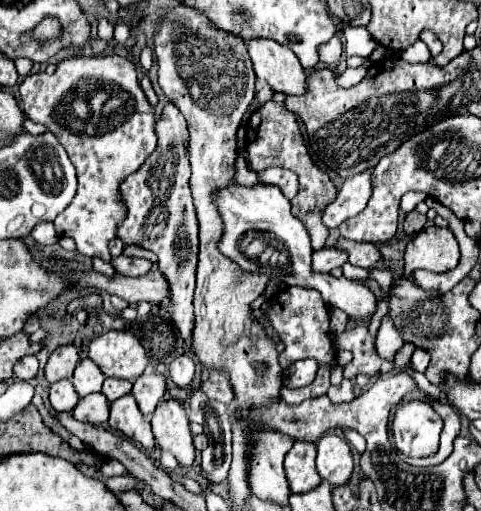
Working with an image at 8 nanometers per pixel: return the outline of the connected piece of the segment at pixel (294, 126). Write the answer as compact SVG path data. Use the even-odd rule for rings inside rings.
M275 95L269 103L265 103L259 111L255 111L249 117L247 123L247 153L251 159L251 165L259 171L259 169L267 169L267 167L285 167L291 169L293 173L297 173L299 177L299 193L293 197L291 205L293 205L293 213L305 223L311 241L313 241L313 249L319 251L325 247L325 241L329 237L329 229L323 225L321 217L323 217L323 209L335 201L337 197L337 189L331 183L329 175L325 171L321 171L309 157L309 151L303 143L303 135L299 129L299 123L295 119L295 113L287 111L283 107L283 95Z

